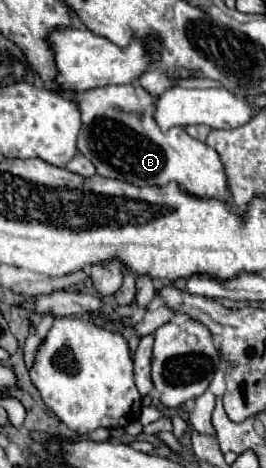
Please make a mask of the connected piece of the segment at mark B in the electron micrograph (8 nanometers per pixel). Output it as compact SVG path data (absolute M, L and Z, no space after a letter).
M139 84L105 86L71 94L79 104L83 130L79 134L77 148L89 158L97 174L129 182L133 186L165 186L177 182L181 190L197 198L229 200L229 184L225 178L225 166L219 154L205 142L199 142L185 134L183 128L169 128L161 132L153 122L153 98Z

